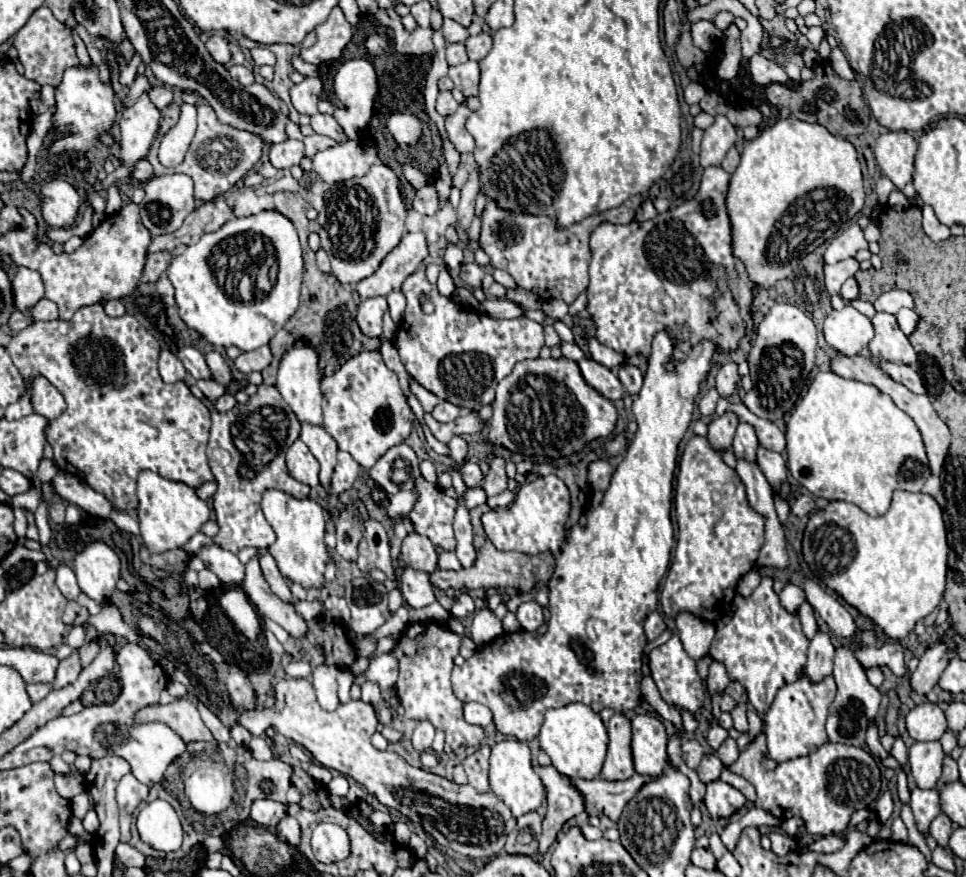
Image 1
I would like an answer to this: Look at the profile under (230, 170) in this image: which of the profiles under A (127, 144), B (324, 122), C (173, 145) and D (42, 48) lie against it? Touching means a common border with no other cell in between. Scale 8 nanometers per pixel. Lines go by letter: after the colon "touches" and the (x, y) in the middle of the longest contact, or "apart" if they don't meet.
A: touches (156, 134)
B: apart
C: touches (179, 163)
D: apart

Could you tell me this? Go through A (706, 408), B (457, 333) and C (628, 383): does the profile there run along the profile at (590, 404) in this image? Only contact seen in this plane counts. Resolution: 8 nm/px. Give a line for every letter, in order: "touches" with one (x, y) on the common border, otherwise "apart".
A: apart
B: touches (509, 374)
C: apart

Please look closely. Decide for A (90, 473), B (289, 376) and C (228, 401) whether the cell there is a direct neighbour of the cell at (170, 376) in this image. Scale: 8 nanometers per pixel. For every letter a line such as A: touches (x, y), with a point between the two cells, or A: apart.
A: touches (161, 375)
B: apart
C: apart

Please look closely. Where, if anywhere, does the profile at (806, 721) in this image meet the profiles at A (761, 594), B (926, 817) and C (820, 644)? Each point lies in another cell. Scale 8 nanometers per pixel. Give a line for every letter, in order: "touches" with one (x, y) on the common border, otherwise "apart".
A: touches (777, 691)
B: apart
C: touches (816, 682)

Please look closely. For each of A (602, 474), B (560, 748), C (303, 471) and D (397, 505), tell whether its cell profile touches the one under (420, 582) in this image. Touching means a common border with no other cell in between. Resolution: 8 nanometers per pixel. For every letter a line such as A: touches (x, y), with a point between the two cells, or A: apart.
A: apart
B: apart
C: apart
D: apart

